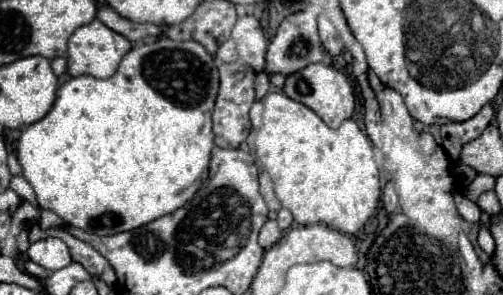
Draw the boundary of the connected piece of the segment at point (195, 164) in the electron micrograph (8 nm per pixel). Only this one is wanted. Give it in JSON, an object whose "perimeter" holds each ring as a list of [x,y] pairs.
{"perimeter":[[[160,38],[154,44],[142,44],[134,46],[120,62],[114,76],[98,80],[94,76],[78,76],[70,78],[66,84],[62,84],[56,92],[56,100],[52,110],[38,122],[26,126],[18,138],[16,156],[24,178],[30,182],[30,186],[36,192],[36,200],[42,208],[52,210],[58,214],[66,224],[82,228],[84,232],[108,236],[118,234],[124,230],[140,228],[156,218],[162,218],[166,214],[172,214],[180,206],[184,206],[196,190],[202,186],[202,182],[208,178],[208,164],[210,164],[210,152],[214,148],[214,132],[212,132],[212,108],[218,92],[218,68],[214,64],[214,58],[196,42],[174,42],[170,38]]]}

